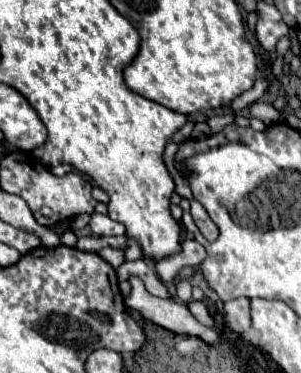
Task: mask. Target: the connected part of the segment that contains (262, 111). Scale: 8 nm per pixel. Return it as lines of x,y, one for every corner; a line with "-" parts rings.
257,101
249,106
251,117
260,119
266,126
276,124
280,120
280,112
272,104

